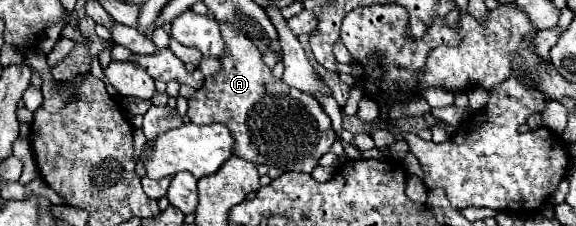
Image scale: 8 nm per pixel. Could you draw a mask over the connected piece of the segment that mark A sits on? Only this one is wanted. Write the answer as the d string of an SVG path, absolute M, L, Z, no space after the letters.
M221 24L221 34L227 44L227 52L221 58L223 68L215 76L205 78L203 88L195 90L193 98L189 98L189 120L193 124L225 124L235 138L233 154L243 160L275 166L283 172L311 174L319 158L337 140L327 112L313 96L275 78L257 46L241 32Z

